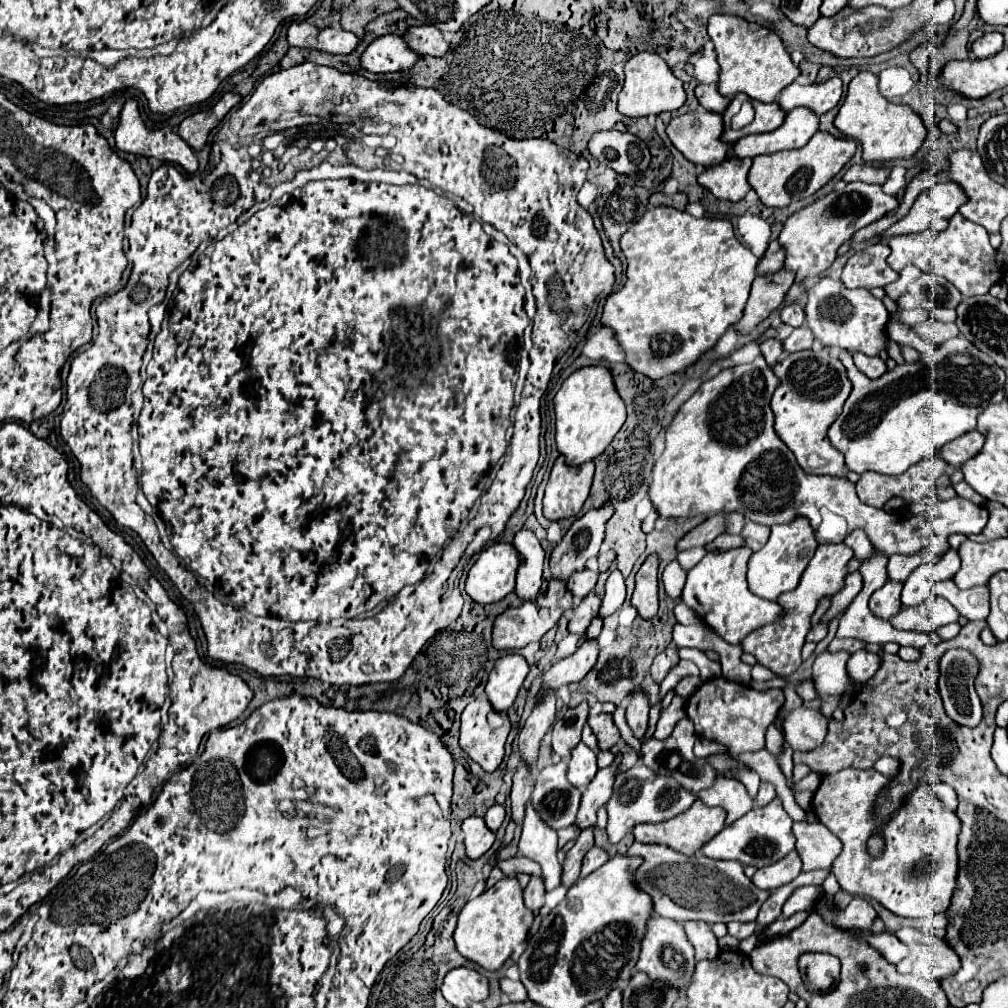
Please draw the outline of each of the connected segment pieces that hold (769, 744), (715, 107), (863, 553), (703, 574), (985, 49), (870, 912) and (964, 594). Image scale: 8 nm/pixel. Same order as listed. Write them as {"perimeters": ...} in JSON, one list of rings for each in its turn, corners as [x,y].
{"perimeters":[[[[771,725],[767,729],[767,735],[765,735],[765,749],[771,751],[775,757],[779,757],[781,745],[783,745],[783,735],[781,735],[781,731],[775,725]]],[[[699,83],[697,89],[695,89],[695,97],[699,99],[699,103],[707,109],[707,111],[717,111],[719,115],[725,113],[725,109],[729,107],[731,99],[729,97],[723,97],[719,91],[717,91],[717,83]]],[[[855,529],[845,537],[845,545],[849,545],[855,551],[855,557],[859,561],[865,561],[873,553],[873,545],[863,529]]],[[[747,547],[729,549],[721,553],[707,553],[699,565],[695,565],[689,575],[683,589],[681,599],[701,617],[705,623],[717,631],[727,643],[737,645],[747,633],[753,629],[759,629],[765,623],[777,621],[781,617],[781,607],[773,601],[761,599],[753,595],[747,587],[747,561],[751,557],[751,551]]],[[[997,31],[985,33],[985,35],[979,37],[979,39],[973,43],[973,47],[971,47],[971,51],[975,53],[977,59],[993,57],[993,55],[997,55],[1001,49],[1003,49],[1003,35],[997,33]]],[[[855,897],[845,909],[837,911],[833,925],[845,931],[855,931],[855,925],[859,925],[865,933],[871,929],[875,919],[877,919],[877,911],[873,909],[873,905],[863,897]]],[[[943,583],[943,599],[947,599],[961,617],[969,621],[987,619],[989,615],[989,589],[987,587],[971,587],[969,591],[957,589],[953,583]]]]}

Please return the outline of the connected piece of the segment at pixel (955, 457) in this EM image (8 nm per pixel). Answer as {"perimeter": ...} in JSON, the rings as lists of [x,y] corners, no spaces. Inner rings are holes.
{"perimeter":[[[969,431],[945,445],[937,457],[941,457],[951,467],[961,467],[965,461],[975,457],[983,447],[983,435],[979,431]]]}

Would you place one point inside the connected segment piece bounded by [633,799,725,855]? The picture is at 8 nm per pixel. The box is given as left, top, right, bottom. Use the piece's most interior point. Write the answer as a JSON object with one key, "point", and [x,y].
{"point":[685,833]}

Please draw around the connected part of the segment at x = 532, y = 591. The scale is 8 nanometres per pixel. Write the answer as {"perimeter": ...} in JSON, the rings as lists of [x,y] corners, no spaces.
{"perimeter":[[[521,529],[515,539],[513,539],[515,549],[519,551],[521,565],[517,569],[517,587],[515,593],[529,601],[537,597],[539,587],[541,587],[541,573],[543,573],[543,561],[545,561],[545,551],[535,537],[533,531]]]}

